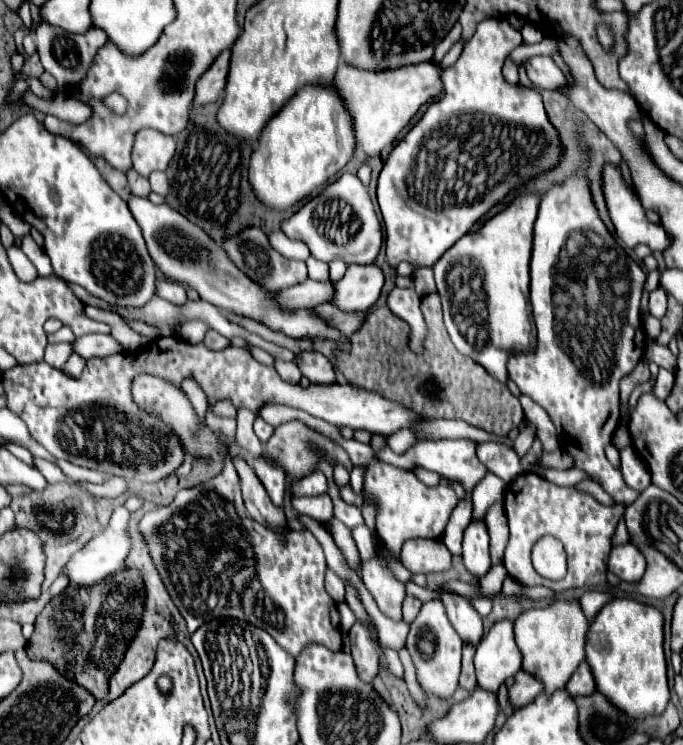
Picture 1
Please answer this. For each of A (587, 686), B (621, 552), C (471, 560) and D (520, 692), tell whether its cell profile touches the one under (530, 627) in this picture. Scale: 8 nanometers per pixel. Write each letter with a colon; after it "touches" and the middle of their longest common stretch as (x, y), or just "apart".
A: touches (572, 673)
B: apart
C: apart
D: touches (535, 677)

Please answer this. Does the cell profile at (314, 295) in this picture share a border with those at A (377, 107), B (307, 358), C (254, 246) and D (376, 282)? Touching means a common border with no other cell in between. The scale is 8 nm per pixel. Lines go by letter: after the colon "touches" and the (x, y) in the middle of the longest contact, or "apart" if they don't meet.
A: apart
B: apart
C: touches (292, 285)
D: touches (332, 290)

